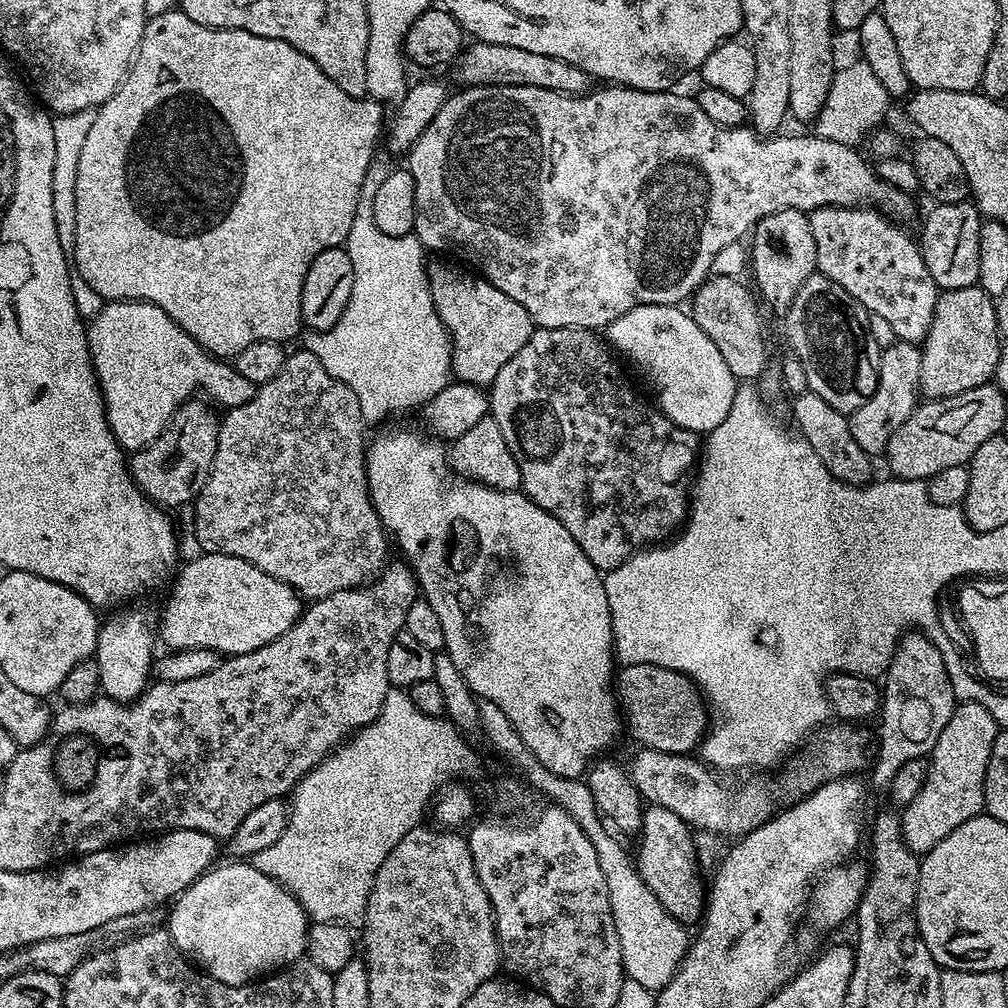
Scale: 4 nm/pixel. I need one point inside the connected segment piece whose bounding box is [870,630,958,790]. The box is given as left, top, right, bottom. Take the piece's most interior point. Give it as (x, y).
(918, 698)

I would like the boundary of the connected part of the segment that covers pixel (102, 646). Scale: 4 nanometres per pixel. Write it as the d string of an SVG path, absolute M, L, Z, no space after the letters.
M128 606L125 607L123 610L125 612L117 611L115 614L117 616L112 616L109 618L109 620L105 619L103 623L100 625L100 633L98 634L98 642L96 643L96 650L94 653L94 659L96 662L96 665L98 666L98 674L99 674L99 682L100 682L100 689L101 693L103 695L111 697L112 700L116 700L120 703L132 703L136 699L139 699L141 693L145 691L147 687L149 687L151 678L152 678L152 663L154 659L154 652L152 652L152 636L154 640L154 635L156 632L156 620L155 617L152 618L152 612L148 608L132 608L136 606Z

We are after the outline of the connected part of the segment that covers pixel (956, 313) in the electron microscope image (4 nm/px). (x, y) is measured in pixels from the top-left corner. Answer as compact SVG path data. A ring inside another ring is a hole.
M971 284L958 290L944 290L937 295L934 318L930 330L922 341L920 353L920 392L928 400L941 400L944 396L962 394L974 390L974 386L989 383L996 375L996 363L1000 353L1000 331L996 317L996 300L986 290Z

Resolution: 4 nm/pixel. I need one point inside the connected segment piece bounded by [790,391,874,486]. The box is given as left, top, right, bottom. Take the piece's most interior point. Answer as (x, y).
(826, 430)

